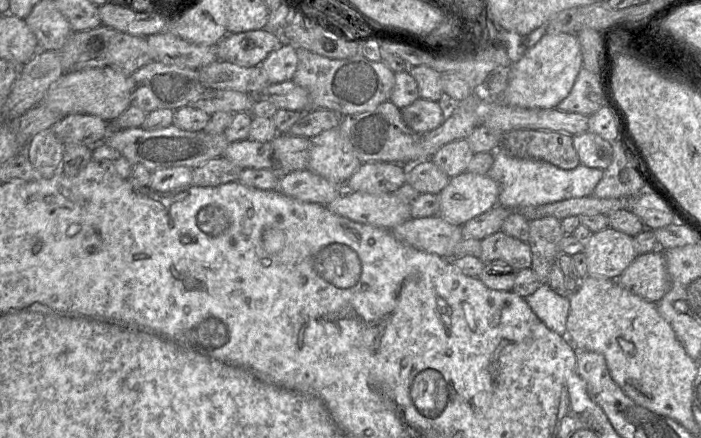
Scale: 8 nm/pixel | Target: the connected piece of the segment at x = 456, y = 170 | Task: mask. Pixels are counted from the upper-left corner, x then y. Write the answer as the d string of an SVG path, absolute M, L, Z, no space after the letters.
M464 138L443 145L430 159L452 178L467 171L474 154Z

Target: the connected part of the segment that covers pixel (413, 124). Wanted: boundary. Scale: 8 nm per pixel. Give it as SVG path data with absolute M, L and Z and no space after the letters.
M418 98L401 109L405 124L416 134L425 134L442 124L448 113L448 103Z

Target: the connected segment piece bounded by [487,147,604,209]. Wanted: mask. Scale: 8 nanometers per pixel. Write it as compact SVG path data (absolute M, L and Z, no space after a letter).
M500 147L493 153L494 162L487 174L499 184L498 204L511 209L590 196L604 172L581 163L574 169L565 170L548 162L510 156Z

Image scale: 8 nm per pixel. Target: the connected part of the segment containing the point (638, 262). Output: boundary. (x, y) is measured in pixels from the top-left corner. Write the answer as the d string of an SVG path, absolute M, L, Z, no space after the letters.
M656 249L639 254L618 277L617 282L649 302L659 302L670 289L664 251Z

